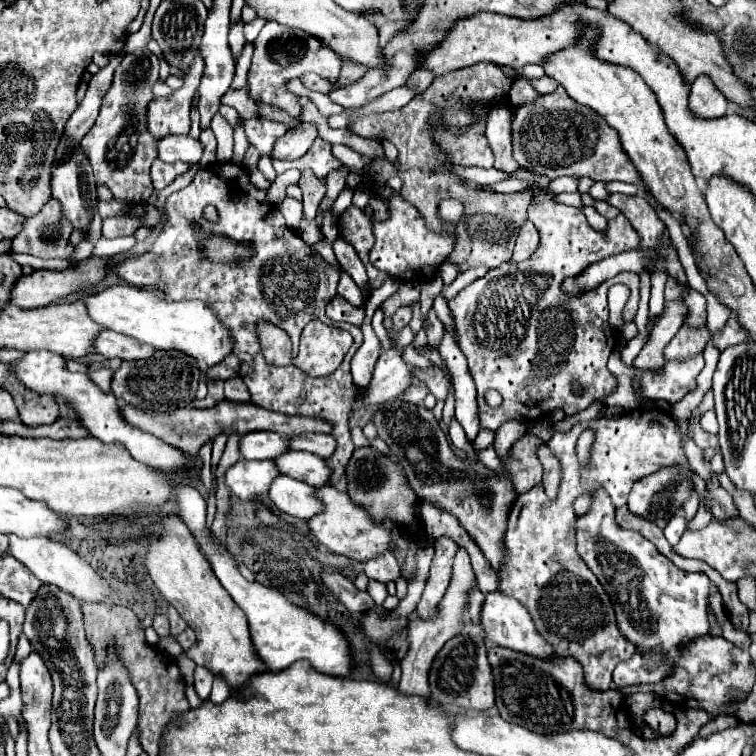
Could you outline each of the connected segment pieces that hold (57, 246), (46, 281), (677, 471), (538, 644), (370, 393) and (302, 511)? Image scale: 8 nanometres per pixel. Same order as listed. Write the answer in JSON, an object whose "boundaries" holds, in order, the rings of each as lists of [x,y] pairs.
{"boundaries":[[[[50,199],[34,217],[24,219],[22,231],[12,239],[12,251],[36,255],[36,257],[42,257],[42,259],[70,257],[76,251],[76,245],[70,243],[70,233],[72,233],[72,223],[66,219],[60,201]]],[[[90,257],[86,261],[80,261],[78,267],[66,269],[66,271],[32,271],[30,275],[22,275],[10,289],[10,303],[22,307],[22,309],[32,309],[32,307],[42,307],[48,303],[54,303],[62,297],[66,297],[68,293],[82,289],[86,285],[96,285],[100,279],[104,279],[104,265],[106,259],[102,257]]],[[[670,465],[670,467],[662,467],[656,473],[640,479],[638,483],[634,483],[632,491],[630,491],[630,499],[628,499],[628,507],[632,513],[656,523],[660,529],[666,527],[666,523],[680,513],[684,501],[690,497],[692,491],[692,479],[694,479],[694,471],[688,467],[680,467],[680,465]]],[[[498,589],[486,593],[482,613],[480,613],[480,625],[484,629],[484,637],[490,647],[500,645],[500,647],[508,647],[514,651],[534,655],[534,657],[552,657],[554,655],[554,649],[538,635],[534,621],[530,619],[530,613],[514,597],[506,597]]],[[[394,347],[380,355],[370,387],[364,393],[364,403],[380,405],[392,401],[400,393],[408,391],[414,381],[414,367],[402,359],[402,349]]],[[[278,475],[272,481],[268,499],[282,513],[288,513],[302,521],[308,521],[312,515],[322,511],[322,505],[314,499],[314,489],[302,481],[290,479],[286,475]]]]}

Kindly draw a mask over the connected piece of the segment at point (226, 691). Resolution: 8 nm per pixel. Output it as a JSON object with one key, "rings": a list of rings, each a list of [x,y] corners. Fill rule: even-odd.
{"rings":[[[216,675],[214,677],[214,687],[212,687],[212,693],[210,693],[210,701],[222,703],[228,697],[230,697],[230,685],[226,683],[226,679],[222,675]]]}

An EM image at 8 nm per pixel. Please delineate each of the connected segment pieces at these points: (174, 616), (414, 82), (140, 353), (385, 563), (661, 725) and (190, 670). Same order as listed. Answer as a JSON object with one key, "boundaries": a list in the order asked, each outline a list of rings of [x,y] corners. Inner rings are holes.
{"boundaries":[[[[172,605],[168,607],[168,619],[170,619],[170,631],[184,631],[188,627],[186,621],[180,617],[180,613]]],[[[414,71],[414,75],[406,81],[406,87],[416,89],[416,93],[420,95],[420,91],[424,91],[430,83],[432,83],[432,75],[428,71]]],[[[108,329],[100,331],[94,337],[92,347],[104,359],[112,359],[112,357],[118,357],[118,359],[148,359],[154,353],[154,347],[150,347],[146,343],[138,343],[136,339],[130,339],[126,335],[118,335],[118,333],[108,331]]],[[[386,551],[384,555],[378,555],[376,559],[370,559],[364,563],[364,573],[370,579],[388,583],[388,581],[396,581],[400,577],[400,567],[396,563],[396,557],[390,555],[390,551]]],[[[664,709],[658,711],[648,711],[646,713],[646,725],[656,733],[656,735],[672,735],[676,729],[676,717],[672,713],[666,713]]],[[[180,655],[178,659],[176,659],[176,663],[178,663],[178,667],[180,667],[180,671],[182,671],[182,675],[184,675],[184,679],[186,679],[186,683],[190,685],[192,683],[192,675],[194,675],[194,663],[192,663],[192,659],[188,659],[186,655]]]]}

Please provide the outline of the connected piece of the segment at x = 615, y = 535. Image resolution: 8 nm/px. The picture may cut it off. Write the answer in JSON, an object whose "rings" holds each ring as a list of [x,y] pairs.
{"rings":[[[602,487],[592,493],[590,511],[576,519],[576,551],[610,595],[622,635],[644,649],[614,669],[614,683],[618,687],[663,679],[673,669],[682,645],[708,633],[708,575],[678,569],[638,531],[622,529],[616,523],[616,507]]]}

